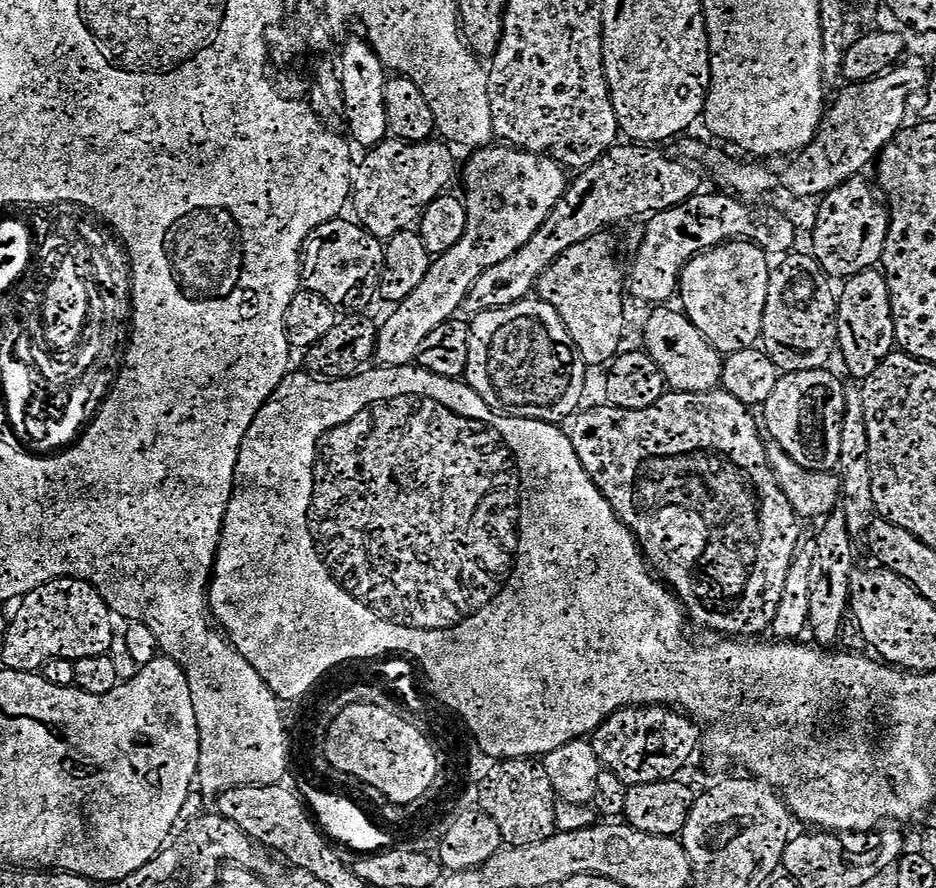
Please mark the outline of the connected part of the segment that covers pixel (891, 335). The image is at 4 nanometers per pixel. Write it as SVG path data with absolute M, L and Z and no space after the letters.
M876 274L870 277L849 279L843 285L845 291L841 291L839 301L840 354L841 357L844 356L849 372L855 377L853 379L858 382L863 382L862 380L868 378L875 379L883 371L884 365L882 364L898 346L888 281L880 276L879 279Z

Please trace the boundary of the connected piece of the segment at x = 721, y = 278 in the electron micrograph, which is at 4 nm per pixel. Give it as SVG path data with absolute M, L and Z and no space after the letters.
M738 242L721 247L712 258L689 286L683 311L717 352L744 352L760 344L766 332L764 315L772 292L770 256L756 243Z

